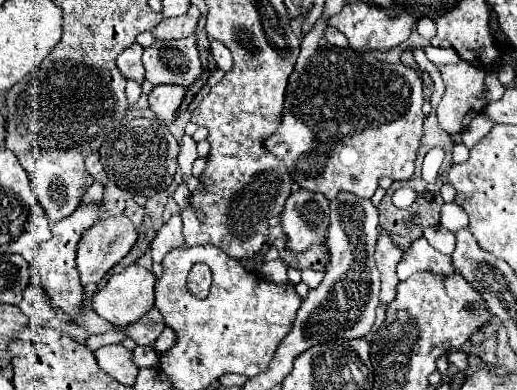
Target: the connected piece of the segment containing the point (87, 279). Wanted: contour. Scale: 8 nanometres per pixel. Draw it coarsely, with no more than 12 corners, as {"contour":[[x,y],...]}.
{"contour":[[104,214],[84,232],[76,264],[84,286],[130,252],[126,216]]}

